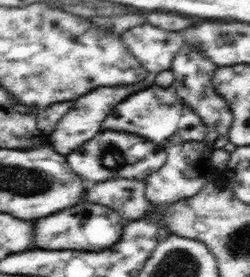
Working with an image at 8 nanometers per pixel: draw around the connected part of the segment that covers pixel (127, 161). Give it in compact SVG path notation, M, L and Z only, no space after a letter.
M102 130L101 134L87 141L77 151L67 154L66 161L81 180L87 180L90 184L113 178L145 181L149 174L153 174L165 164L167 158L167 150L163 147L130 132Z

